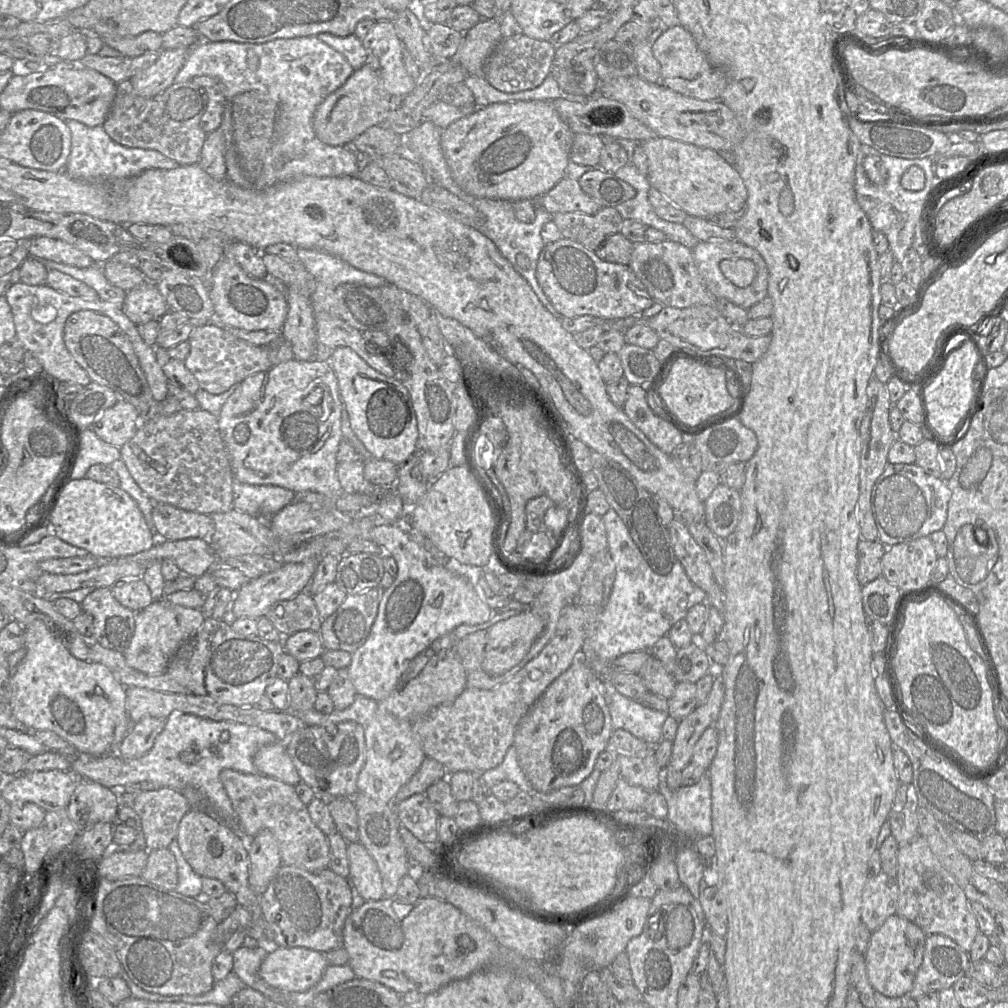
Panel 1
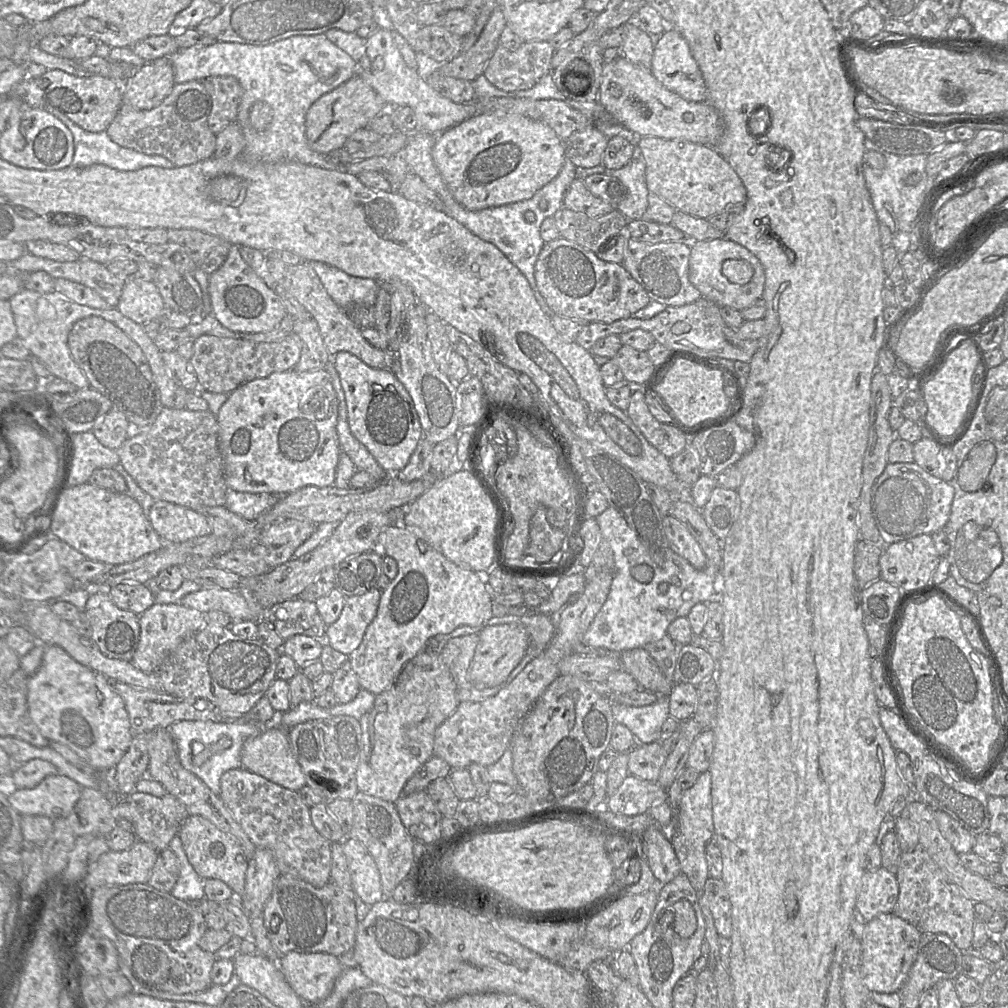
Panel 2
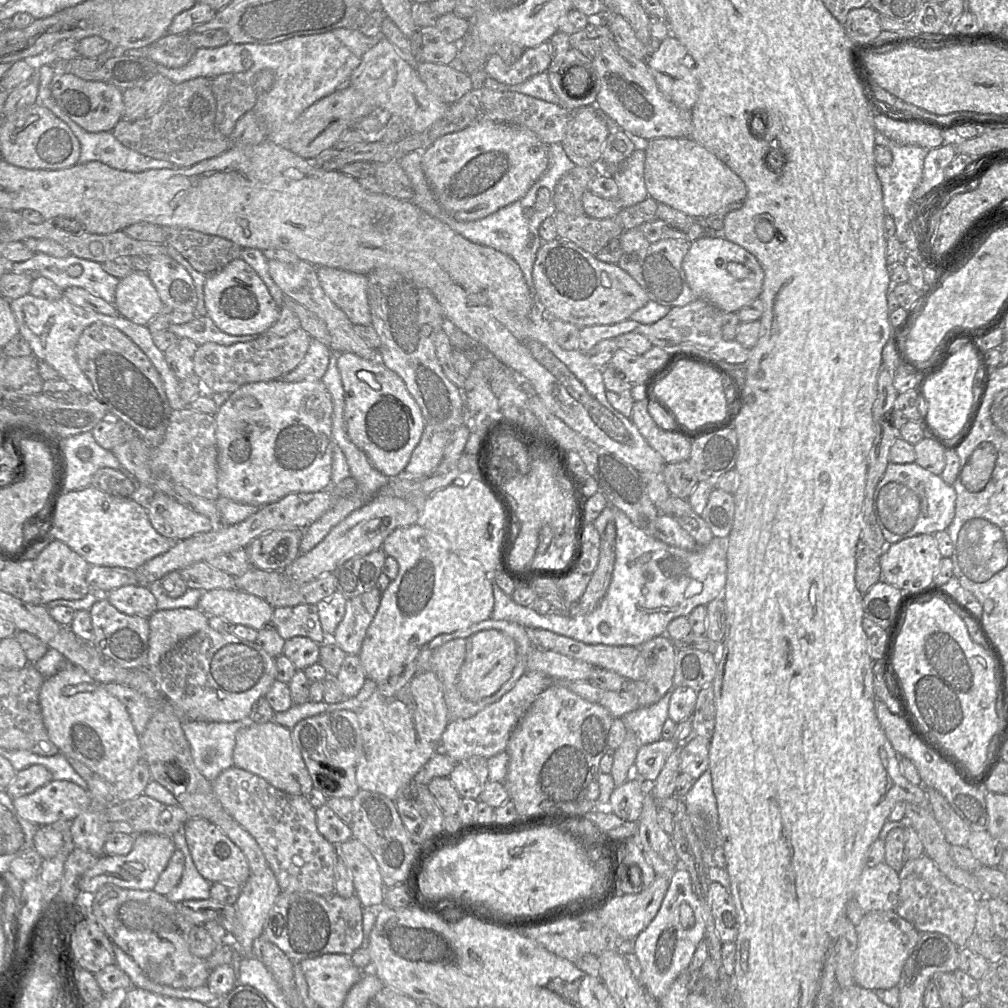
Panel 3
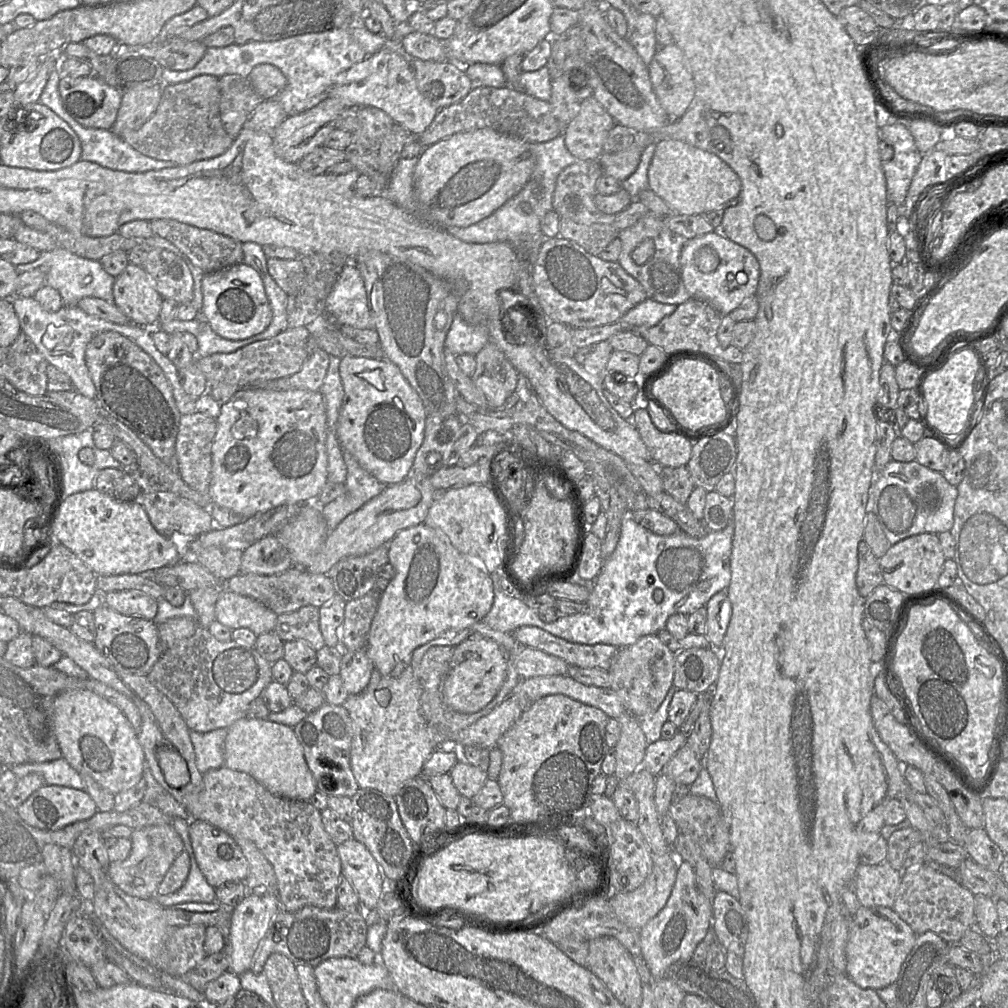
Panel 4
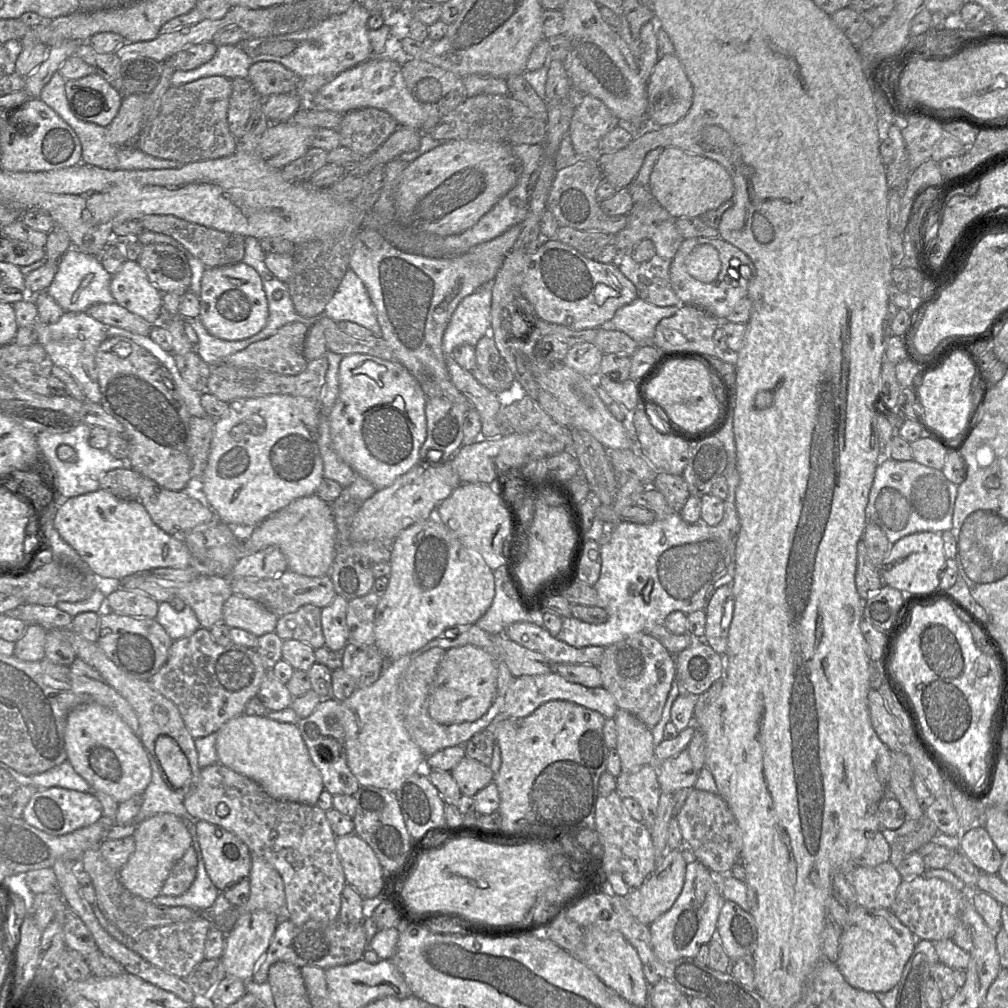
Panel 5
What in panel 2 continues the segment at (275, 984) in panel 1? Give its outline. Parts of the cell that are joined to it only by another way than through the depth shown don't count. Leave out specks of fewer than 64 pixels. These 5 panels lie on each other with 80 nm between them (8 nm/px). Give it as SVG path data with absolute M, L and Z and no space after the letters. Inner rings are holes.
M289 952L281 955L277 965L286 982L292 990L306 1004L317 1005L324 1001L332 993L336 980L341 975L344 967L337 956L326 953L299 953Z

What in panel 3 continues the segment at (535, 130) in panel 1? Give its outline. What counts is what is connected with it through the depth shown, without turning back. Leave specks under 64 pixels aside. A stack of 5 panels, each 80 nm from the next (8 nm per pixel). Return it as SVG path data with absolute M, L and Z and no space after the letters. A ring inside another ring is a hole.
M487 121L440 137L422 151L421 165L441 207L457 221L469 222L524 197L548 167L548 145L526 127Z

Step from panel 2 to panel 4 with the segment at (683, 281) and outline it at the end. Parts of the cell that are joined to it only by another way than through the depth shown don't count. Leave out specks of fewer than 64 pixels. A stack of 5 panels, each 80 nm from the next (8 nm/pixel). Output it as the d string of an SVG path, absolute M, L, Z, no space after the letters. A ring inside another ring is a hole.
M649 213L631 227L619 231L617 238L621 241L622 249L617 263L642 285L647 298L663 304L680 305L691 299L681 278L679 262L681 250L687 240L673 233L663 218ZM647 239L653 241L655 252L646 263L637 265L633 262L631 253Z

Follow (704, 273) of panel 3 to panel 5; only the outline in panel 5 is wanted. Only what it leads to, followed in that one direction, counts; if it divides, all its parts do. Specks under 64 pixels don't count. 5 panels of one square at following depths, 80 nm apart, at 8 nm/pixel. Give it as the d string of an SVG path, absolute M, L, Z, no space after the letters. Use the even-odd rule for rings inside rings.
M694 237L684 239L670 265L670 284L680 304L699 307L721 321L726 320L734 307L743 298L747 297L748 286L754 275L755 266L752 260L742 250L723 240L721 237ZM700 244L710 244L719 253L721 270L716 280L711 283L702 283L694 279L686 270L685 261L687 256Z

